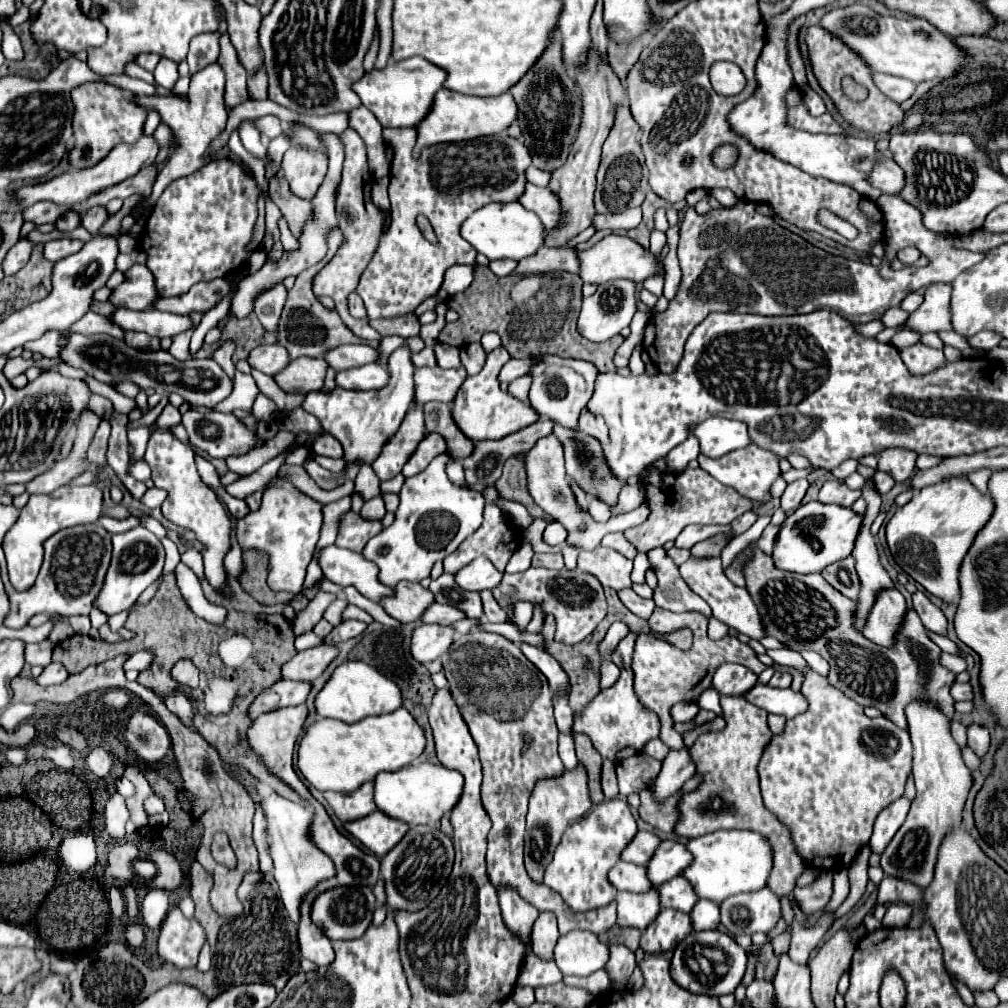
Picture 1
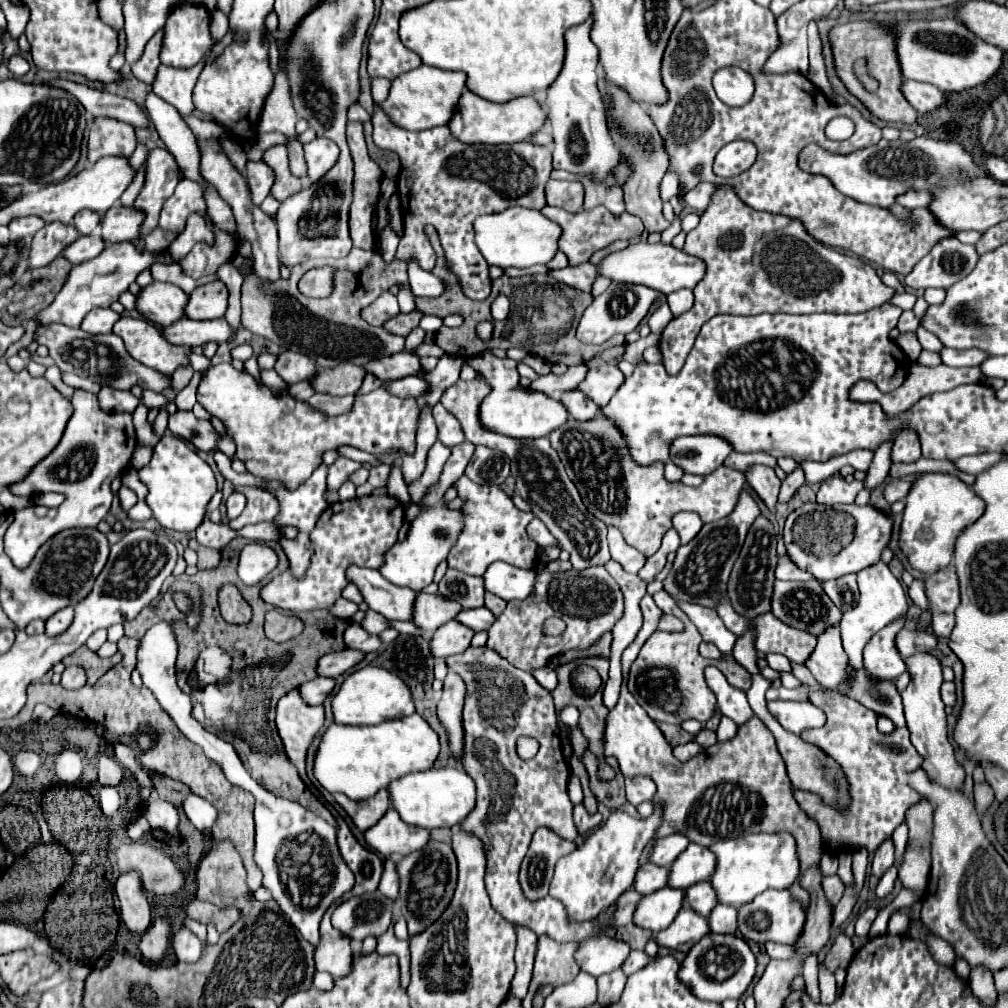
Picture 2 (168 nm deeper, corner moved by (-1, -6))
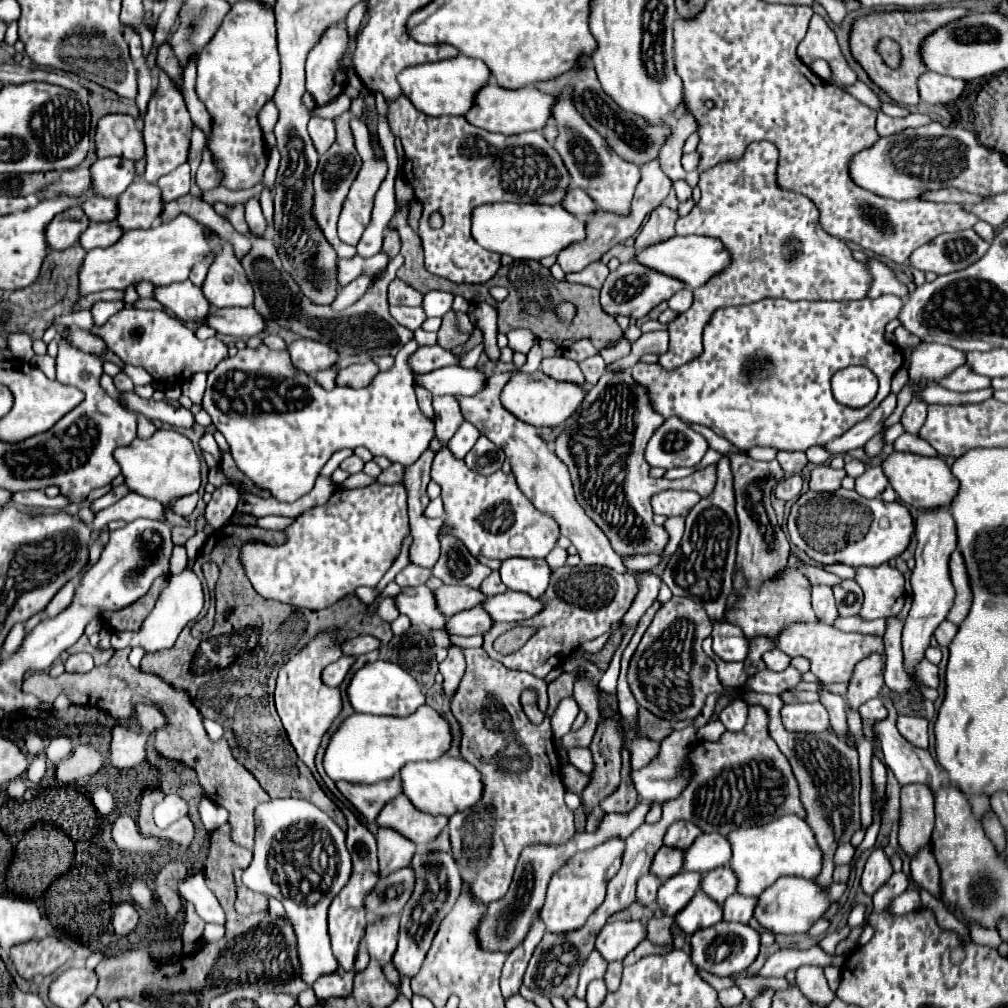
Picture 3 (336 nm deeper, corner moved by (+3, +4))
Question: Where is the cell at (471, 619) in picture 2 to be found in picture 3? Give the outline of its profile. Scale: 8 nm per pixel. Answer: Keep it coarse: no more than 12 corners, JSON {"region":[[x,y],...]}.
{"region":[[510,590],[480,606],[494,622],[520,622],[540,612],[540,600]]}

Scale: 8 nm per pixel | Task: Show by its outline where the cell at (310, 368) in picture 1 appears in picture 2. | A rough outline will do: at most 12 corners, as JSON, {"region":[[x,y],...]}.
{"region":[[350,362],[318,370],[316,392],[356,396],[366,372]]}

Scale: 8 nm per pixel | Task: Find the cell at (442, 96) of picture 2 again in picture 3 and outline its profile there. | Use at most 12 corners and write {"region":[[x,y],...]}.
{"region":[[462,54],[398,74],[426,116],[462,116],[488,84],[484,62]]}

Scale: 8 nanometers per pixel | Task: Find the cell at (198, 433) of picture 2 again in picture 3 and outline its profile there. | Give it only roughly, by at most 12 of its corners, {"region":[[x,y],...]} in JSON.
{"region":[[122,394],[132,412],[168,426],[194,426],[194,414],[178,400],[156,402]]}

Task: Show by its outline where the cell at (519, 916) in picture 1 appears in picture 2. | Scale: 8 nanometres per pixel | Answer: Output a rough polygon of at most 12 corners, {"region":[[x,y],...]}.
{"region":[[516,926],[516,974],[510,994],[524,998],[532,978],[538,936]]}

